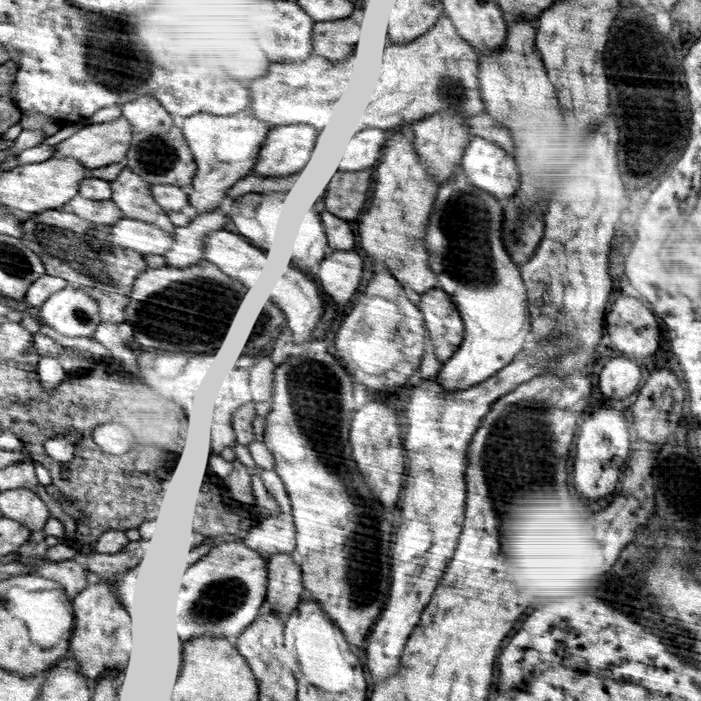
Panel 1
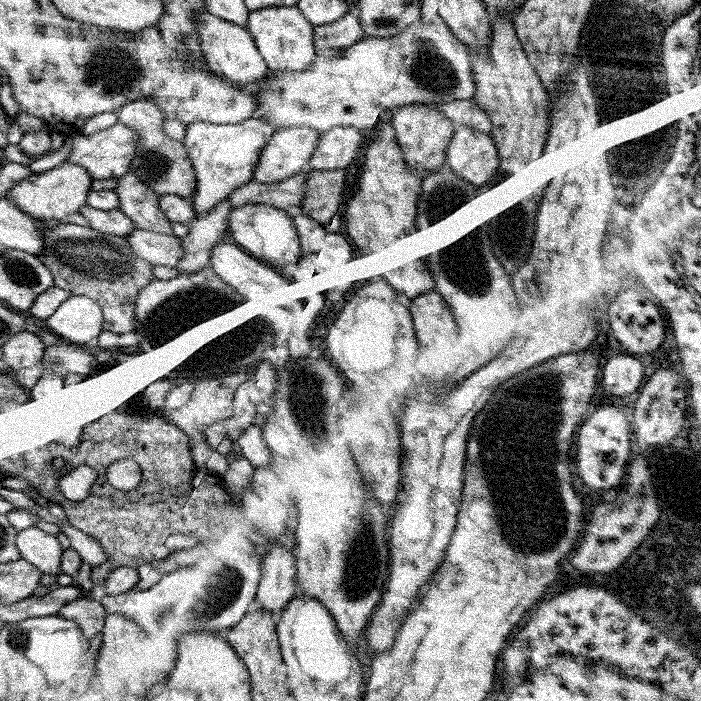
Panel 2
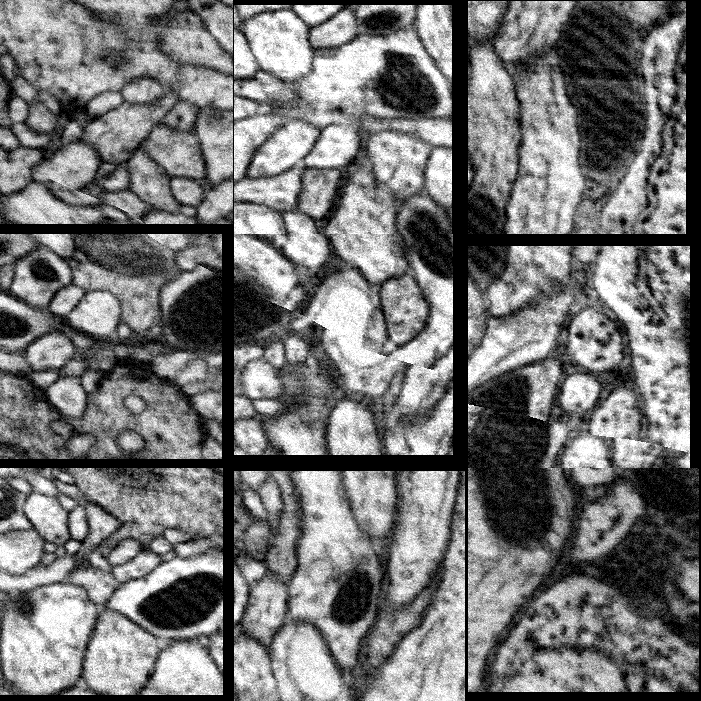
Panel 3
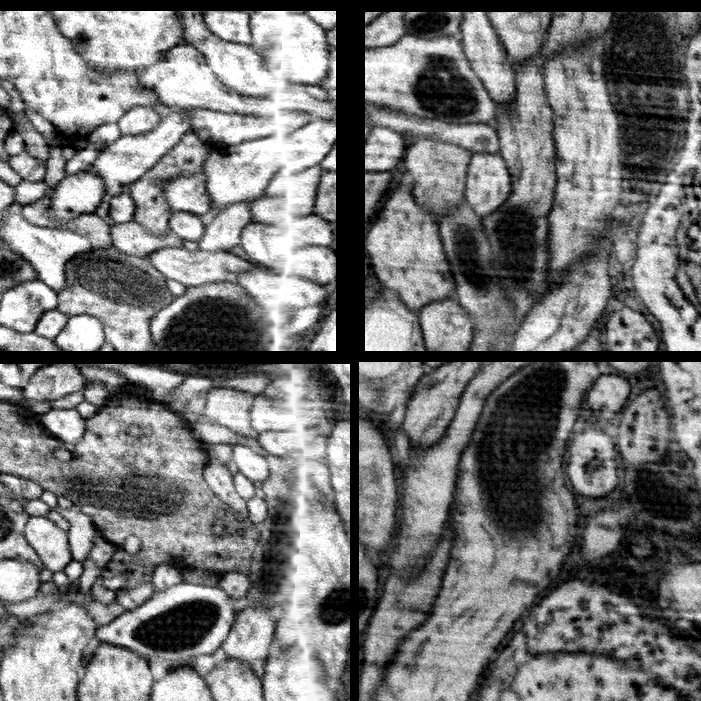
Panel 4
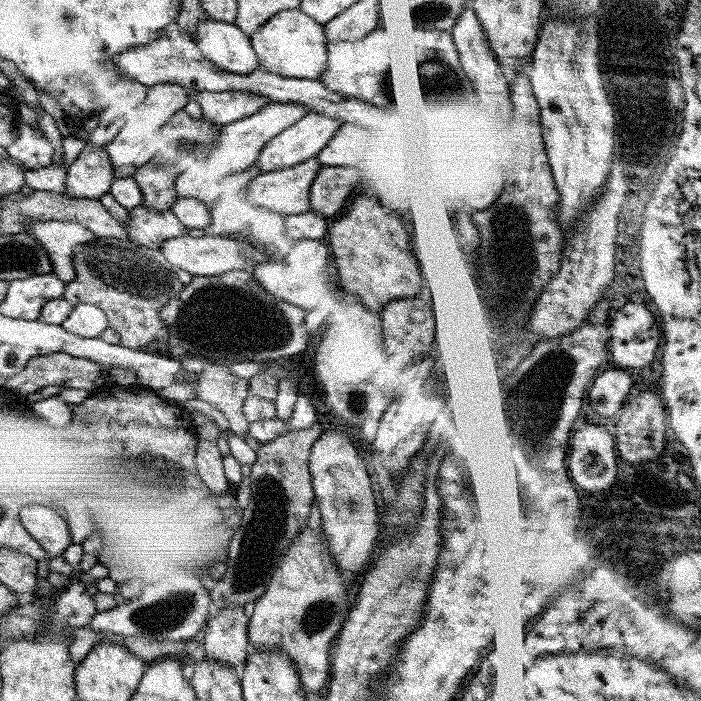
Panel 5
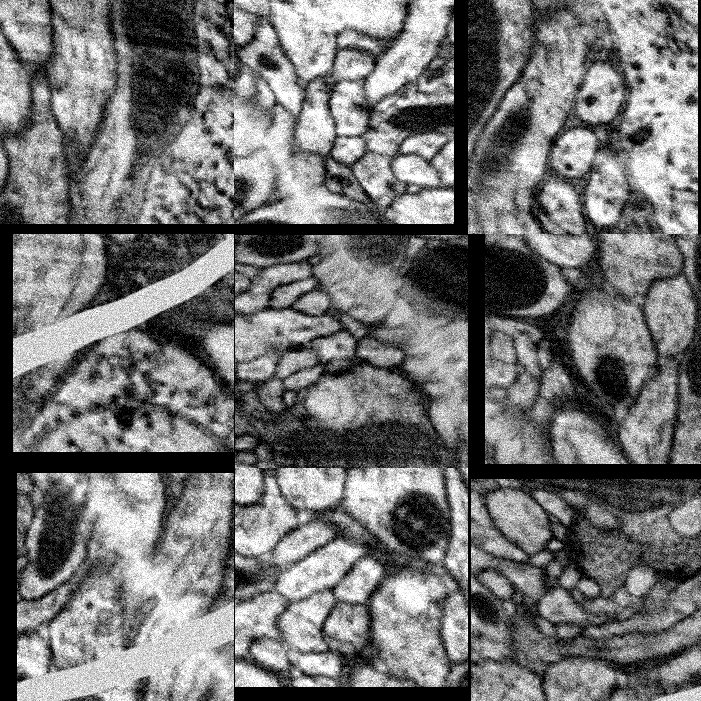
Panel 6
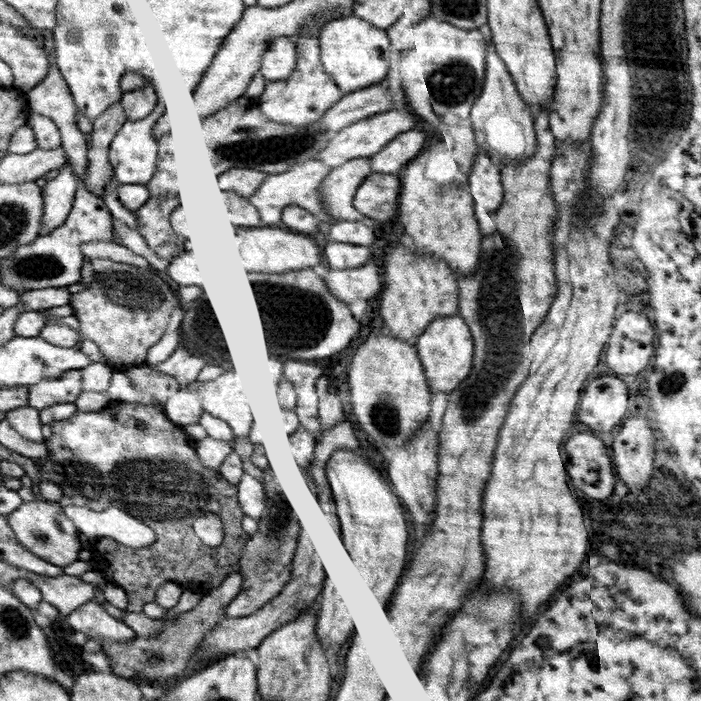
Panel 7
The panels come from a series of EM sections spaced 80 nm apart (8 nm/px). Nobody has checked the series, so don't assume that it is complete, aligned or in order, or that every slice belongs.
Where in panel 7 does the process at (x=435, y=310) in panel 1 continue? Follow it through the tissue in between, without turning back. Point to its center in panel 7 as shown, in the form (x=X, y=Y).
(x=445, y=348)

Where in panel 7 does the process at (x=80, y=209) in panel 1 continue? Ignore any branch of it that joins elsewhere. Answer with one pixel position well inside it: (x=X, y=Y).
(x=154, y=226)

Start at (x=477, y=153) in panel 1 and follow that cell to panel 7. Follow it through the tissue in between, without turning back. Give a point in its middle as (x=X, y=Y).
(x=485, y=185)

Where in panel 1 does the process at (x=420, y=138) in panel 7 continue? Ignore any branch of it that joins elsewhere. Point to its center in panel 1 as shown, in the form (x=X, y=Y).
(x=361, y=151)

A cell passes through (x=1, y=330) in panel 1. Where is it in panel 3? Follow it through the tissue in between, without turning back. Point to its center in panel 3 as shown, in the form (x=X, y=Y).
(x=52, y=352)

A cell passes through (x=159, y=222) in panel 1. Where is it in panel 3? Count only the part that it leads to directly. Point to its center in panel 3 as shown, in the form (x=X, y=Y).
(x=151, y=183)

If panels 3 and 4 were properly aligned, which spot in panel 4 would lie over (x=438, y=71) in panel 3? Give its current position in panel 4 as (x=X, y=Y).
(x=480, y=73)

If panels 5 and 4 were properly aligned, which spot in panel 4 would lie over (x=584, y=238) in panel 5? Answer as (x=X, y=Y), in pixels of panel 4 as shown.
(x=581, y=248)

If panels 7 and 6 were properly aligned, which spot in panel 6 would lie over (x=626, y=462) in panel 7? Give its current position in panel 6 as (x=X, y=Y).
(x=595, y=215)

